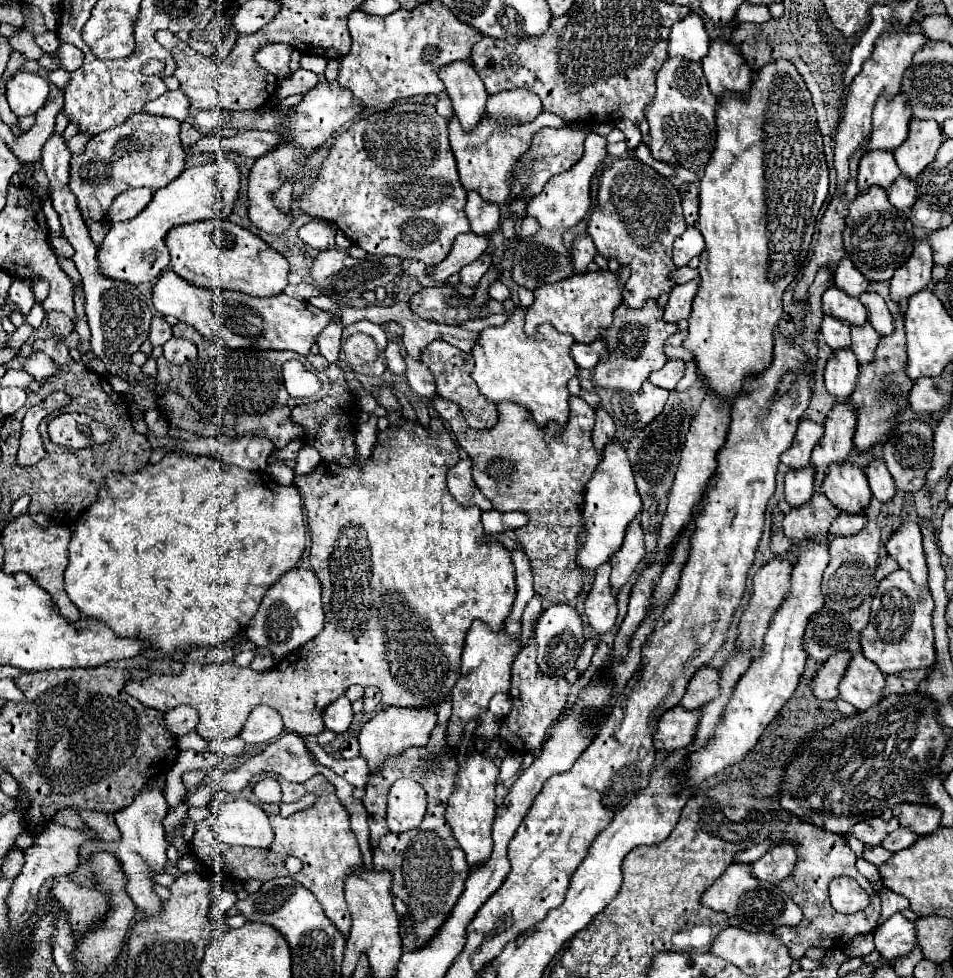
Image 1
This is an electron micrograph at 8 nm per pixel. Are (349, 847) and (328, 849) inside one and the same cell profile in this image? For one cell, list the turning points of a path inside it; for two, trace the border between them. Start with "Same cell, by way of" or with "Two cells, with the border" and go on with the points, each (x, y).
Same cell, by way of (337, 842)

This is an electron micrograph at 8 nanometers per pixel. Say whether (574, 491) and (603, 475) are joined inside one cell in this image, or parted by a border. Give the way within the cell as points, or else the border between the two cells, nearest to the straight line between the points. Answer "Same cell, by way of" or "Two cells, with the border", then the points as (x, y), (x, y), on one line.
Two cells, with the border (580, 546), (580, 536), (584, 531), (582, 512), (585, 487), (588, 480), (592, 477), (594, 470), (602, 461), (601, 453)

